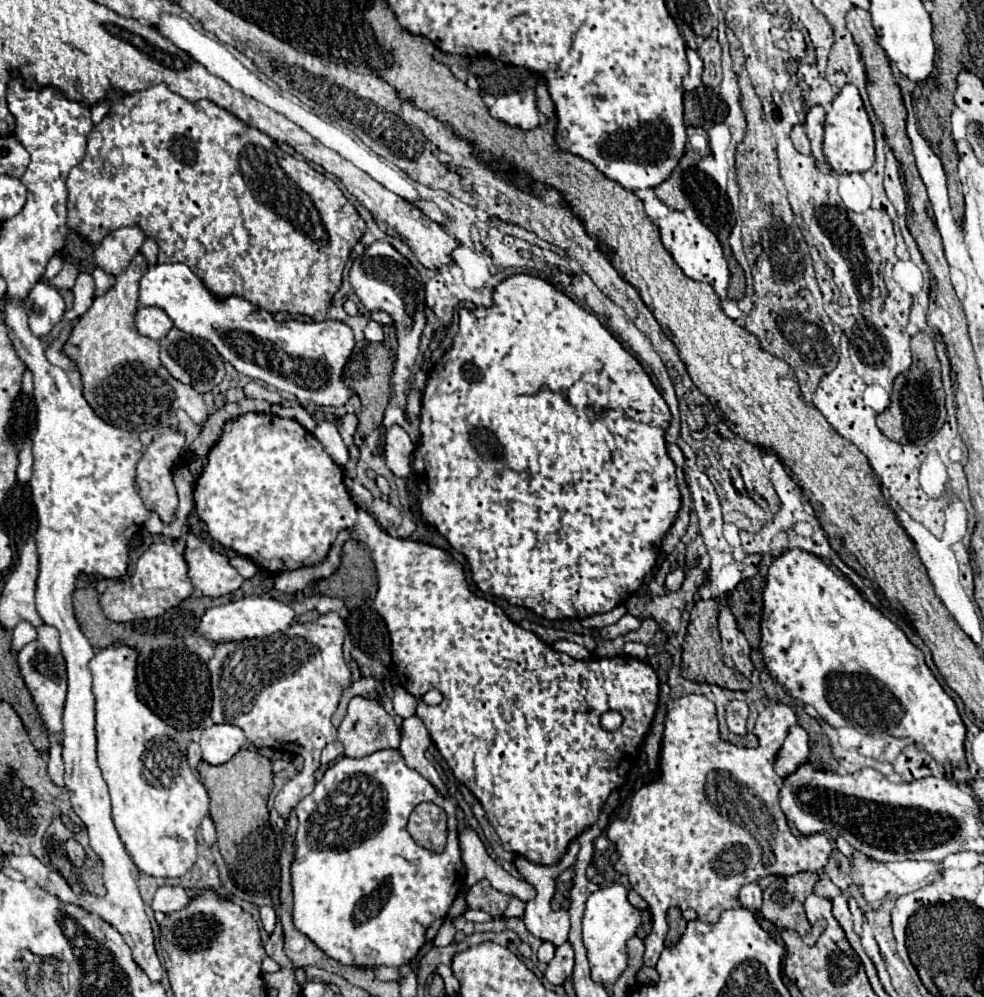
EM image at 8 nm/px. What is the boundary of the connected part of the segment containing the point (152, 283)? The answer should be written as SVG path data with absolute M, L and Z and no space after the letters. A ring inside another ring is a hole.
M183 263L151 265L139 285L139 303L143 307L163 309L177 329L213 343L221 357L239 373L265 381L279 391L293 393L297 399L307 399L319 407L339 407L351 397L351 391L341 381L343 367L355 347L353 331L345 323L335 319L323 323L277 323L271 313L253 307L245 299L229 297L225 301L217 301L201 279ZM265 347L269 347L277 357L265 359Z

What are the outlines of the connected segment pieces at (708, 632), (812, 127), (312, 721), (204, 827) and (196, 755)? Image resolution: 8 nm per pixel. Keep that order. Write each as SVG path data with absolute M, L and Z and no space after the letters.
M727 598L722 600L699 599L693 605L693 609L690 611L690 621L689 627L687 627L687 635L685 635L685 643L683 644L681 675L685 679L697 681L697 683L711 683L711 685L719 685L719 687L731 689L731 691L747 691L751 687L751 683L739 671L733 671L733 669L725 667L725 663L721 659L718 614L721 604L727 601Z
M813 107L805 119L805 131L807 131L807 137L811 141L813 157L819 163L827 163L825 155L823 155L823 127L825 127L825 109Z
M325 613L315 623L293 623L285 633L275 633L265 639L245 639L215 645L215 655L207 663L213 693L213 723L225 721L229 725L237 725L255 747L273 747L283 753L305 757L305 777L287 781L275 799L275 809L283 819L287 819L289 811L307 793L311 793L315 785L313 775L321 765L321 751L329 741L335 739L337 729L331 723L331 715L337 709L341 693L351 684L351 671L345 665L341 651L343 633L345 623L343 619L339 621L339 613Z
M209 815L201 821L201 835L203 835L207 845L215 843L215 823L213 823L213 819Z
M191 743L191 745L189 745L189 749L187 749L187 761L189 761L189 767L193 769L195 777L199 777L197 765L199 765L199 761L201 761L201 749L199 749L197 743Z

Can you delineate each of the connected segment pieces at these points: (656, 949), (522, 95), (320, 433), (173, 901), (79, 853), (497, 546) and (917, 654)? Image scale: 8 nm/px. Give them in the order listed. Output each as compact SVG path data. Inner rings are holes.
M685 695L669 701L661 743L659 781L641 787L633 795L629 817L625 821L613 819L605 831L609 841L613 841L617 847L619 859L615 863L615 871L629 877L631 889L635 889L647 901L651 911L653 929L643 939L643 965L655 967L665 949L664 941L668 931L666 913L669 907L679 907L681 911L695 909L699 921L715 923L725 909L733 907L743 885L759 881L771 873L783 877L801 871L817 873L827 865L833 849L829 839L823 833L795 837L789 831L785 813L779 807L779 791L783 779L775 773L773 765L793 725L797 725L797 717L787 705L767 705L755 723L758 747L733 747L733 743L721 737L715 705L705 695Z
M523 89L523 91L501 95L489 111L493 117L513 127L533 129L539 125L537 95L533 89Z
M321 423L321 425L317 425L317 429L313 431L313 435L315 435L315 439L323 445L325 453L327 453L339 467L343 467L343 465L349 461L347 445L343 443L343 439L341 439L335 423Z
M159 887L153 901L151 901L151 909L153 911L163 911L163 913L173 913L183 909L189 903L189 897L185 893L185 889L181 887Z
M69 839L69 841L65 843L65 853L67 853L67 857L69 857L69 861L71 861L73 867L81 867L81 865L83 865L83 861L85 861L85 851L83 851L83 847L81 847L75 839Z
M521 273L521 275L511 275L507 279L503 279L495 291L493 291L493 305L491 307L477 307L477 309L459 309L459 331L453 339L453 345L451 349L441 357L441 371L431 371L429 373L429 379L427 379L427 385L423 389L423 401L421 401L421 423L419 423L419 431L421 431L421 439L413 451L413 473L415 473L415 481L417 481L417 503L419 503L419 513L421 513L421 519L423 523L427 525L433 525L447 541L453 549L457 549L459 553L465 555L465 559L469 561L471 565L471 573L473 573L473 581L475 585L481 589L481 591L489 591L493 593L495 597L501 597L505 601L509 601L511 605L517 605L517 607L525 607L525 609L531 609L533 613L537 613L539 617L545 617L545 619L585 619L585 617L593 617L593 615L599 615L599 613L609 613L611 609L615 609L617 605L623 605L631 595L633 591L637 591L643 583L643 577L655 567L655 561L657 561L657 555L661 551L661 541L665 537L665 533L669 531L669 527L673 525L675 517L677 517L677 511L681 507L681 495L679 495L679 489L677 489L677 483L675 483L675 465L667 453L667 447L665 447L665 433L669 429L669 423L671 423L671 413L669 413L669 407L665 403L665 399L659 395L659 391L655 389L655 385L651 383L649 375L643 371L641 363L621 347L621 343L599 323L599 319L585 311L583 307L579 307L573 299L569 299L563 291L555 289L549 281L541 279L541 277L535 277L535 275L527 275L527 273ZM599 393L605 393L603 395L603 401L607 399L609 403L605 403L603 407L601 405L595 405L593 401L599 397Z
M789 549L775 557L767 571L763 601L761 655L771 677L777 679L791 697L815 707L831 727L853 727L869 735L889 733L893 737L909 737L923 745L941 765L965 767L965 725L955 701L943 691L927 667L923 651L915 647L891 619L877 611L847 577L837 575L831 565L813 553Z

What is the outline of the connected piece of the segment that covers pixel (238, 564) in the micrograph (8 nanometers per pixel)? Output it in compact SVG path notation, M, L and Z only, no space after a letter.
M233 557L231 559L231 563L233 563L233 567L245 577L245 579L249 579L249 577L253 577L255 573L257 573L257 567L255 567L255 563L253 561L249 561L249 559L243 559L243 557Z

